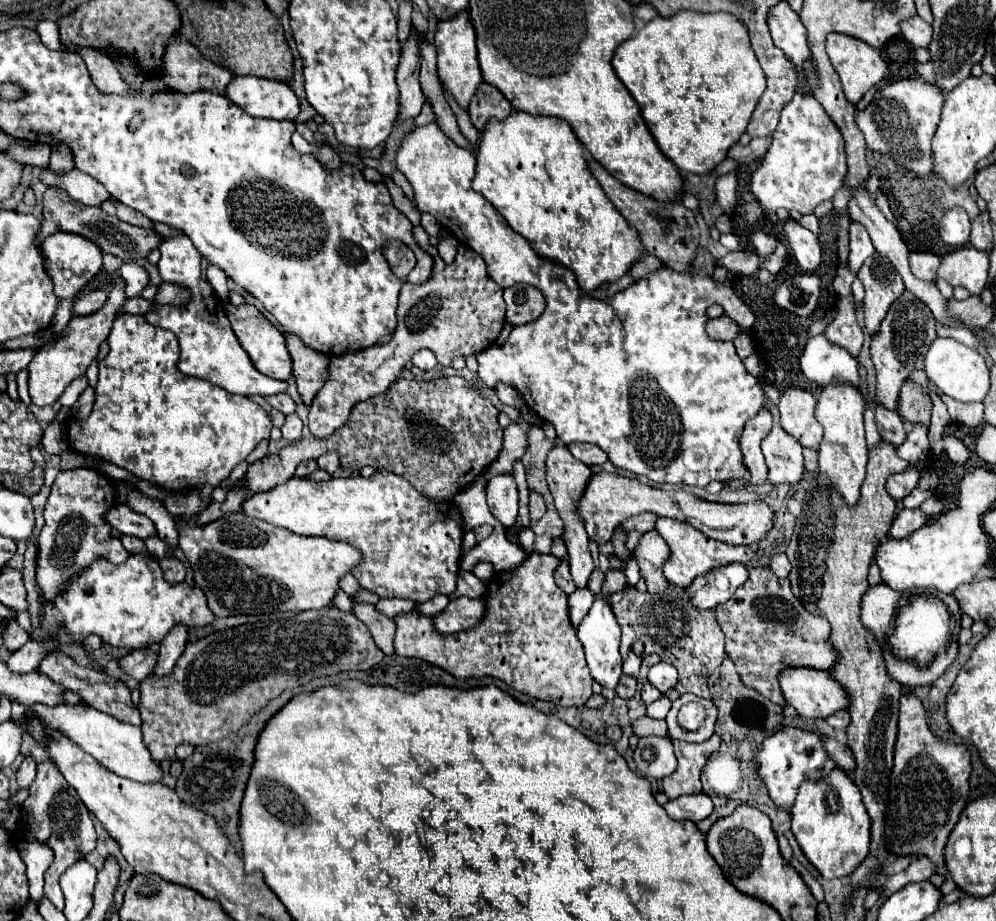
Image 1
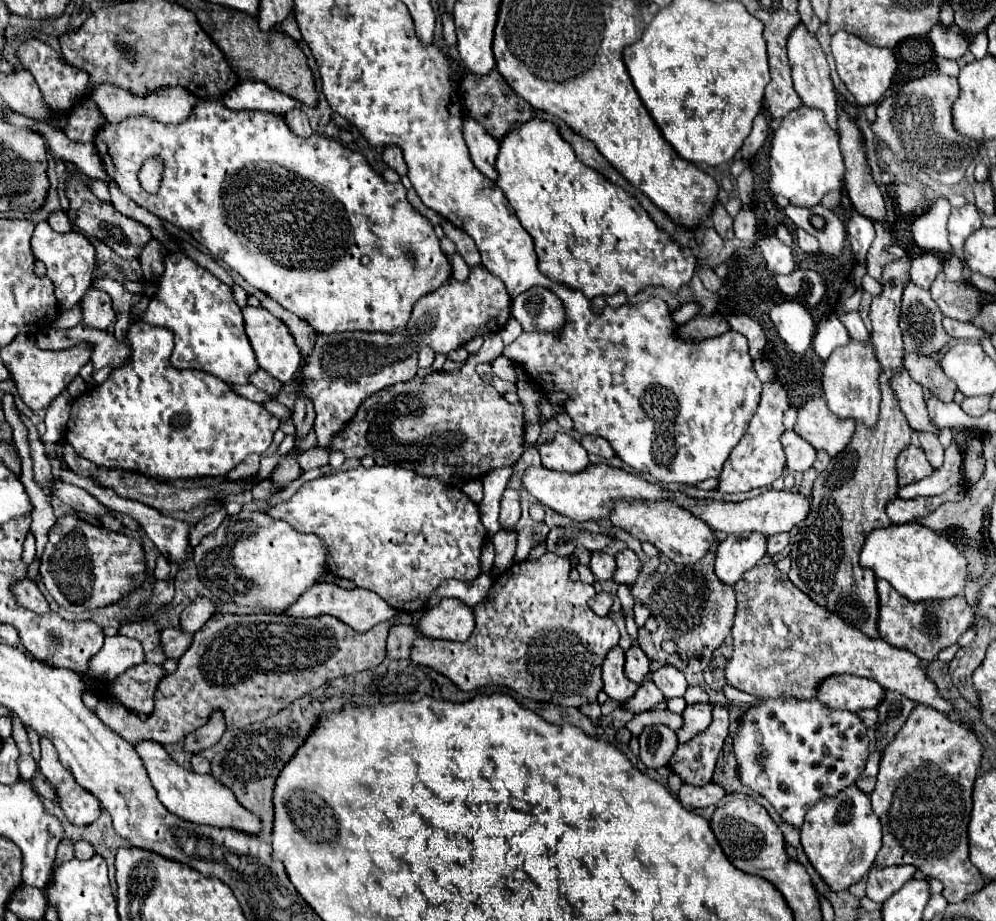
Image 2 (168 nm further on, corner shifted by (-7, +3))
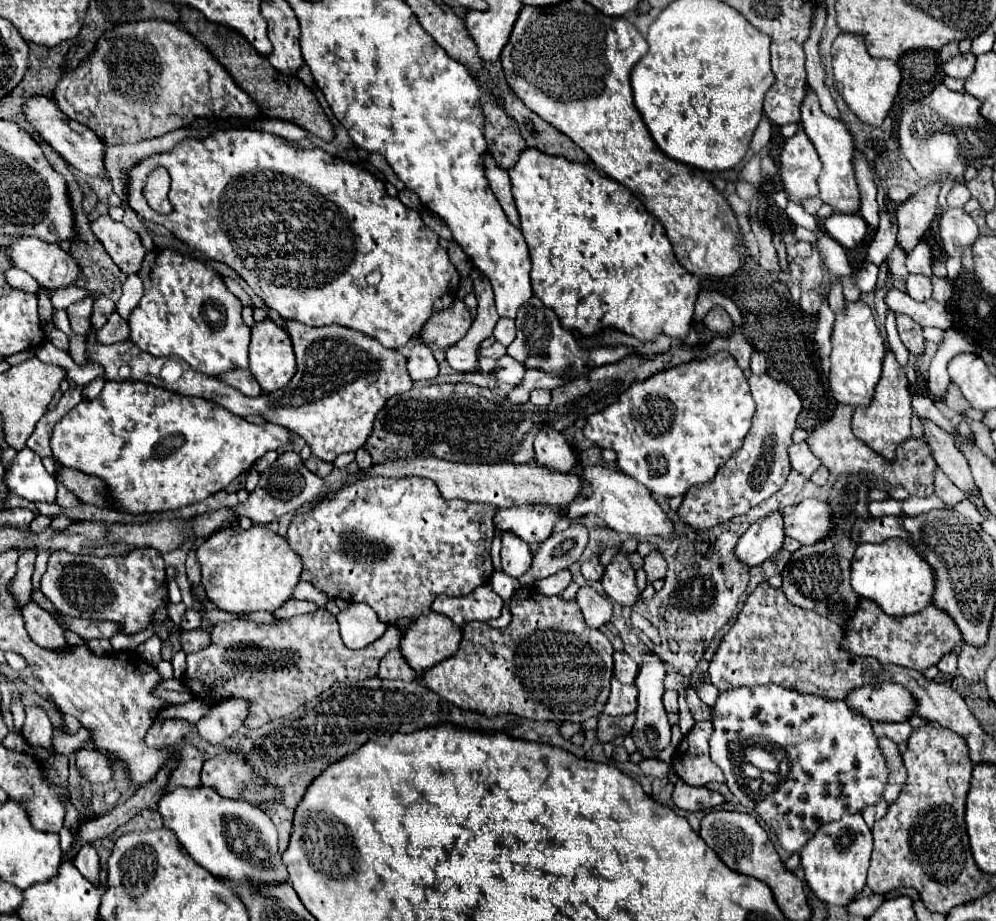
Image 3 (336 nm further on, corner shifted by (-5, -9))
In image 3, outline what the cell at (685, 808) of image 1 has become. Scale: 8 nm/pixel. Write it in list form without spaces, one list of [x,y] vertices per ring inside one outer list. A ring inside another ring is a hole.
[[[677,781],[673,801],[683,811],[705,811],[723,805],[723,795],[717,791],[709,791],[705,787],[691,787],[683,781]]]

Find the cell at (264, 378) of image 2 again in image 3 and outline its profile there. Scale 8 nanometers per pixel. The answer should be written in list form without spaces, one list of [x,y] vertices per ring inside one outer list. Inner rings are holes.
[[[233,369],[233,371],[227,371],[227,373],[219,375],[219,377],[221,377],[221,381],[225,381],[227,385],[239,389],[247,397],[259,397],[259,395],[263,395],[261,387],[257,385],[257,379],[249,371]]]

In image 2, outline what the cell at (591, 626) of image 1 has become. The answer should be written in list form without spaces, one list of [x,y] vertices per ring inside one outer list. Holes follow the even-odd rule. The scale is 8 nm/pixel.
[[[621,647],[611,649],[611,653],[607,655],[607,661],[603,663],[603,683],[605,683],[603,691],[605,691],[611,699],[615,699],[615,701],[619,701],[619,703],[623,703],[623,701],[627,701],[629,697],[633,697],[635,691],[639,689],[637,683],[629,681],[629,679],[625,677],[623,665],[625,665],[625,653],[623,653]]]

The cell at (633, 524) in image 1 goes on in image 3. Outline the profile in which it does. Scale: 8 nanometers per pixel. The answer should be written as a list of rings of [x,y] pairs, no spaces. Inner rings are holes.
[[[571,525],[561,533],[553,533],[533,559],[531,569],[519,579],[521,585],[531,585],[535,579],[551,577],[553,573],[573,565],[585,551],[589,541],[588,530],[583,525]]]

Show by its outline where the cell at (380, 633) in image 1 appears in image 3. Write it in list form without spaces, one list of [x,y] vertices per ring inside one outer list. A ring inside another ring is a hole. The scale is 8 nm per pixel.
[[[393,649],[389,651],[383,659],[381,659],[381,665],[379,665],[379,677],[383,679],[403,679],[403,681],[409,681],[409,679],[415,679],[415,671],[407,665],[405,657],[401,655],[399,649]]]

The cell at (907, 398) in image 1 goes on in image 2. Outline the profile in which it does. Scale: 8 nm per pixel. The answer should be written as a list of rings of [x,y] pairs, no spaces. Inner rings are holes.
[[[909,353],[905,357],[905,367],[909,375],[927,387],[931,393],[937,393],[943,401],[953,401],[953,395],[957,391],[957,385],[943,373],[937,361],[931,357],[925,357],[921,353]]]

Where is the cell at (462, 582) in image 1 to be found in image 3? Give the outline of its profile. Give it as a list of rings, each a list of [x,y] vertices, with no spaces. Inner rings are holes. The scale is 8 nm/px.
[[[481,585],[465,597],[441,595],[433,601],[431,611],[447,615],[455,625],[463,627],[467,621],[491,621],[501,615],[503,599],[491,589],[491,585]]]

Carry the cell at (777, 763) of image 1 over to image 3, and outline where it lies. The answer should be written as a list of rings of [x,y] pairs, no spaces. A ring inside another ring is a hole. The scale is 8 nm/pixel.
[[[773,683],[737,687],[719,693],[711,721],[715,727],[709,741],[711,759],[723,769],[729,791],[743,807],[755,811],[769,825],[789,853],[801,851],[821,825],[841,819],[847,811],[863,811],[865,805],[875,805],[879,795],[883,795],[887,771],[871,721],[851,711],[845,701],[827,701]],[[753,739],[783,749],[789,771],[777,783],[747,779],[735,771],[745,763],[743,751]]]

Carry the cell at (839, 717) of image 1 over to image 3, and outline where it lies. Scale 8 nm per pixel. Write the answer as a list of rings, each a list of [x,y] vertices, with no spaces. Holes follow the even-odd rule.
[[[905,721],[903,723],[873,723],[873,733],[877,737],[889,737],[893,743],[905,743],[911,735],[911,725],[907,725]]]

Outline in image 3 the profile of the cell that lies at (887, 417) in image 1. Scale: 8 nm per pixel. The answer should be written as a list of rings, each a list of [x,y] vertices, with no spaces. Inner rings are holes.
[[[937,467],[937,471],[935,471],[935,495],[939,495],[947,505],[953,505],[953,503],[959,503],[959,501],[965,499],[965,497],[963,497],[963,491],[957,489],[957,487],[953,485],[953,481],[949,481],[949,479],[945,477],[945,473],[941,473],[939,467]]]

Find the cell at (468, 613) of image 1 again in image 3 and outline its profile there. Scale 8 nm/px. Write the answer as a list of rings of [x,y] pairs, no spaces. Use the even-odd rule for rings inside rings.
[[[431,611],[405,631],[401,653],[415,671],[423,671],[453,657],[461,645],[461,637],[461,627],[453,625],[449,617]]]

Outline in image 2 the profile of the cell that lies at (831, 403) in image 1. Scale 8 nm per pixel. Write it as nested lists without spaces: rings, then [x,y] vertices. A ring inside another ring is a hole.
[[[851,339],[845,347],[835,349],[831,357],[823,365],[823,393],[827,399],[829,409],[845,419],[863,419],[867,427],[873,427],[879,415],[879,403],[881,403],[881,391],[879,391],[879,361],[875,357],[875,347],[871,339],[867,343]]]

